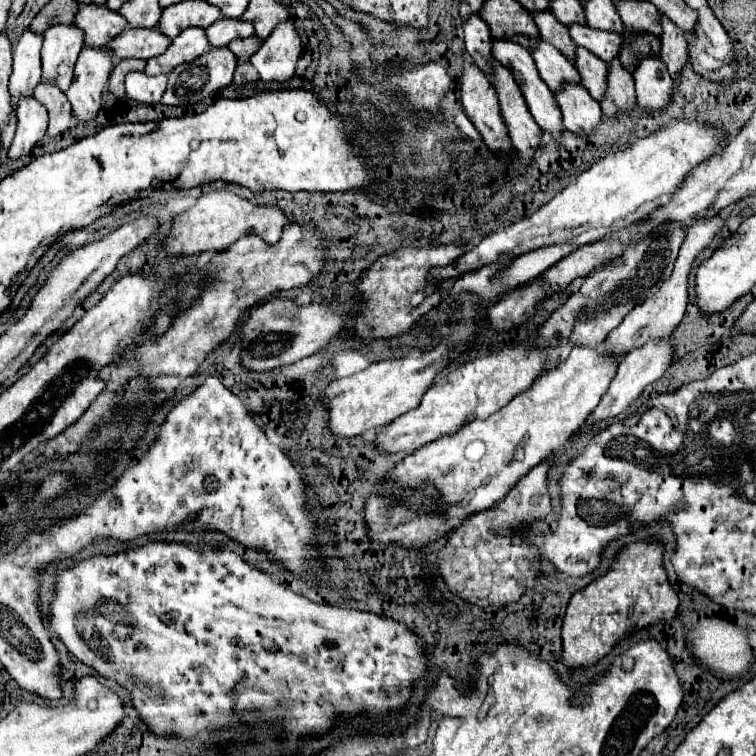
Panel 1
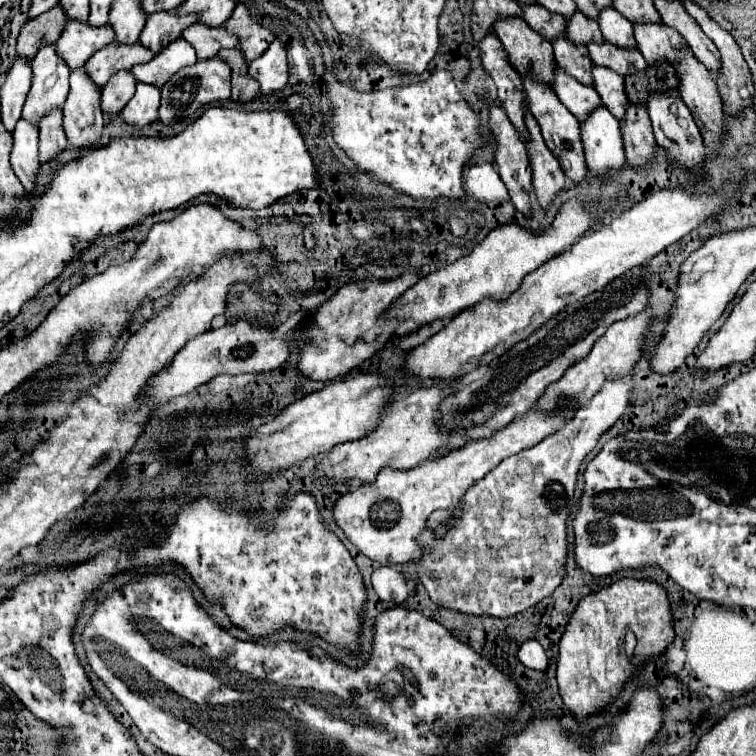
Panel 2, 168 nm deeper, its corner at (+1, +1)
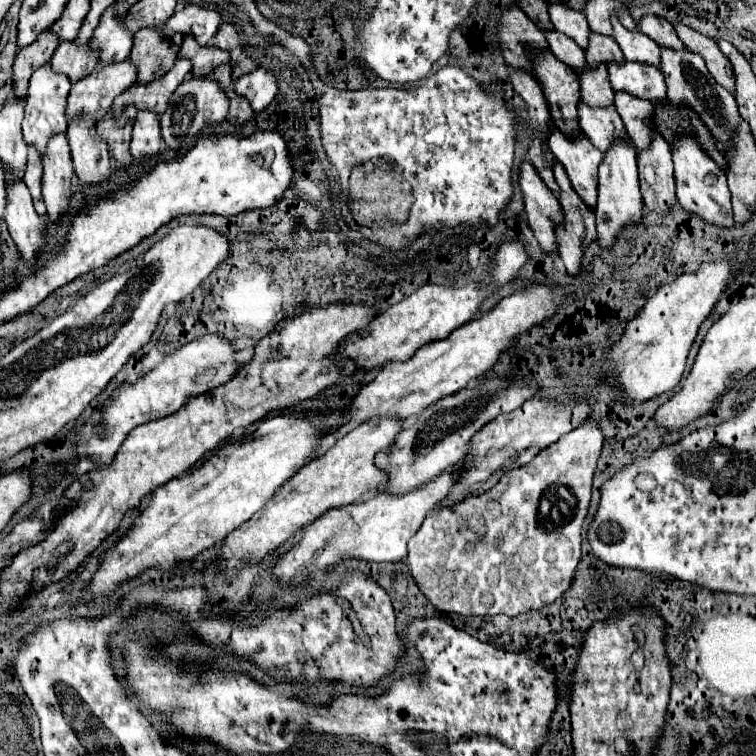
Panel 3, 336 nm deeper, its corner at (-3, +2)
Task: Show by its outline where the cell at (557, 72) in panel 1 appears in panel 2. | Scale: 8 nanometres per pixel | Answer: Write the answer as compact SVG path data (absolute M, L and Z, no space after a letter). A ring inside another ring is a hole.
M555 68L553 72L553 90L557 98L563 102L563 106L573 112L575 118L585 118L593 106L601 104L601 98L597 98L597 92L593 86L577 82L573 76L569 76L563 68Z

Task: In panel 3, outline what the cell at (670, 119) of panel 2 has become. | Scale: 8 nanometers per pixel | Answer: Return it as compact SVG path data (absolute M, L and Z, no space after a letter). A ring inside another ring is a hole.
M681 135L673 145L673 163L675 163L675 183L677 183L677 201L679 205L689 211L691 215L717 225L731 229L735 225L733 221L733 209L731 209L731 193L727 187L725 171L717 167L717 163L693 141L689 135Z

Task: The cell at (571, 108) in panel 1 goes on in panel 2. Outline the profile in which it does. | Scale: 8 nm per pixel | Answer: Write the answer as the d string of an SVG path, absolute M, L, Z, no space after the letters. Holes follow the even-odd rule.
M605 106L591 110L587 114L587 120L583 120L579 128L587 168L593 174L605 174L607 170L625 166L619 120Z

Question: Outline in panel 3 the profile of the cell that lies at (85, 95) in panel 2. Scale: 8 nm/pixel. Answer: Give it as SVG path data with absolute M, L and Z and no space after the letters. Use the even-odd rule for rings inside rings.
M73 121L67 129L75 177L81 185L99 185L109 179L111 163L107 145L97 141L95 125L91 121Z

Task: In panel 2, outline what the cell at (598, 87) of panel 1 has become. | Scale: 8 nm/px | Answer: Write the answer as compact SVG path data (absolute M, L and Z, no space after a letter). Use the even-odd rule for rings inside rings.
M593 64L593 86L597 94L601 96L603 104L609 106L609 112L621 120L621 110L625 110L625 88L623 88L623 76L619 76L615 70Z

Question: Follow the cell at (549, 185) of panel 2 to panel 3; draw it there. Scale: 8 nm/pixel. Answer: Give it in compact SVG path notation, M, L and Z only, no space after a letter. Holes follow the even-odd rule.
M555 163L553 171L555 171L555 179L561 187L559 203L561 203L563 213L565 213L565 223L555 229L559 257L563 259L567 273L577 275L581 271L581 265L583 265L585 249L593 241L597 241L595 217L593 217L593 211L573 191L571 181L565 173L565 167L561 163Z

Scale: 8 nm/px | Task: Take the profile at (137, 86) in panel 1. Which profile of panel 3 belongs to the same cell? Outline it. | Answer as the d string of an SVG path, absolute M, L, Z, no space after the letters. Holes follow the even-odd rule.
M139 111L133 123L133 139L131 139L131 155L135 161L145 157L155 157L163 149L159 117L149 111Z

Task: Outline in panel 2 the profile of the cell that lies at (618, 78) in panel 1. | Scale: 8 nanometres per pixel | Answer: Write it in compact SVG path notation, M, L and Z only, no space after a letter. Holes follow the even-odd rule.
M629 104L625 110L625 118L621 120L621 134L625 156L631 166L643 166L647 158L653 154L655 138L649 126L649 116L643 104Z

